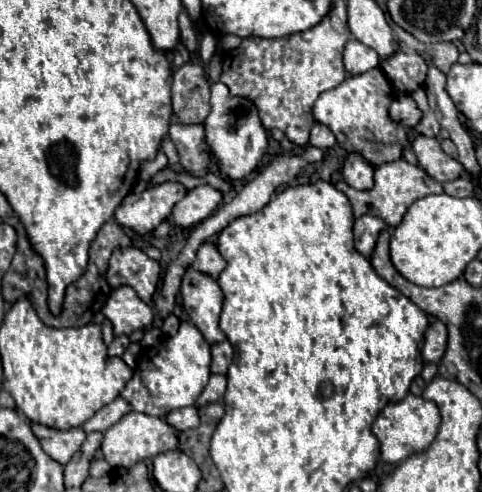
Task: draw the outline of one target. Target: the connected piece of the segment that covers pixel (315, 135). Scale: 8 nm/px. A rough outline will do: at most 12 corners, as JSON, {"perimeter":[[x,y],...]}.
{"perimeter":[[313,124],[311,146],[331,148],[335,140],[327,126]]}

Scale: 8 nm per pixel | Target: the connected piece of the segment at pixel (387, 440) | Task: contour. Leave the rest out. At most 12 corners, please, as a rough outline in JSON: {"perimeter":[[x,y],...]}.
{"perimeter":[[407,394],[373,422],[381,458],[397,464],[435,440],[439,410]]}

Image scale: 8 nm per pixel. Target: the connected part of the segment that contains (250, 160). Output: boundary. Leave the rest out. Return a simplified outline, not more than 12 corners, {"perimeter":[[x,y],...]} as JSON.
{"perimeter":[[211,86],[205,132],[231,180],[255,170],[269,134],[247,98]]}

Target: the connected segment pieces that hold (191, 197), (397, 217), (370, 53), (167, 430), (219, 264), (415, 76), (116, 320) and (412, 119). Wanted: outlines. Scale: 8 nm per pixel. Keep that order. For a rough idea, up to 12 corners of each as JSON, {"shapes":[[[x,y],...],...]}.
{"shapes":[[[209,184],[189,190],[171,218],[191,228],[219,208],[223,194]],[[405,158],[375,168],[375,186],[339,180],[355,218],[401,222],[415,200],[443,186]],[[351,38],[343,50],[349,74],[363,74],[379,66],[379,56]],[[127,412],[101,442],[113,468],[177,448],[177,430]],[[211,242],[201,244],[193,268],[219,278],[227,262]],[[395,52],[381,70],[397,94],[423,86],[427,64],[419,54]],[[131,286],[117,288],[103,314],[113,334],[145,330],[153,310]],[[399,96],[389,108],[393,122],[413,128],[421,110],[411,96]]]}

